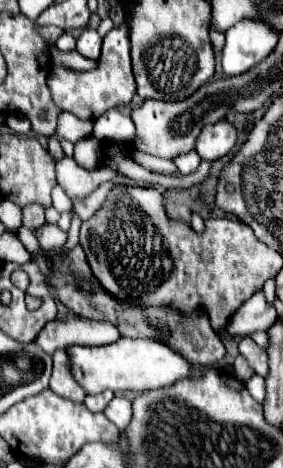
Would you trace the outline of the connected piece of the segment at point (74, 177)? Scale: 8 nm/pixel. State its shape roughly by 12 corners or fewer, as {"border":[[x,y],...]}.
{"border":[[71,157],[57,161],[57,181],[73,197],[85,197],[115,171],[81,169]]}

